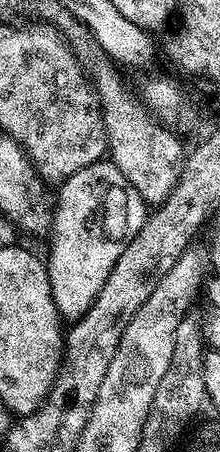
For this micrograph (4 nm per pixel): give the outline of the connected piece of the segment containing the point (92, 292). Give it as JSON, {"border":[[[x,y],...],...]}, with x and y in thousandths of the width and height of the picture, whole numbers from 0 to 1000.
{"border":[[[486,354],[377,369],[282,400],[264,416],[232,478],[232,549],[209,593],[255,681],[300,710],[327,712],[423,675],[541,564],[673,485],[677,465],[632,425]]]}

